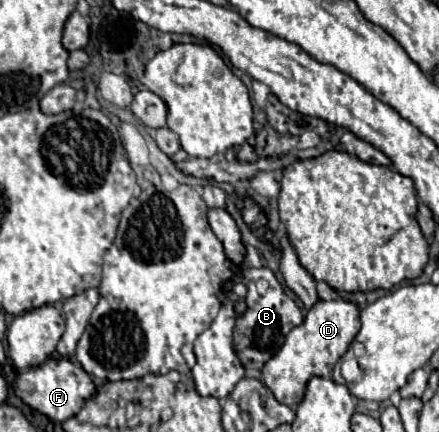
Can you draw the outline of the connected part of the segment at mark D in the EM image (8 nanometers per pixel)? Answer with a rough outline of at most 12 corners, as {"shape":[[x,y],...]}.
{"shape":[[346,299],[316,301],[262,367],[296,409],[312,375],[332,377],[358,329]]}

